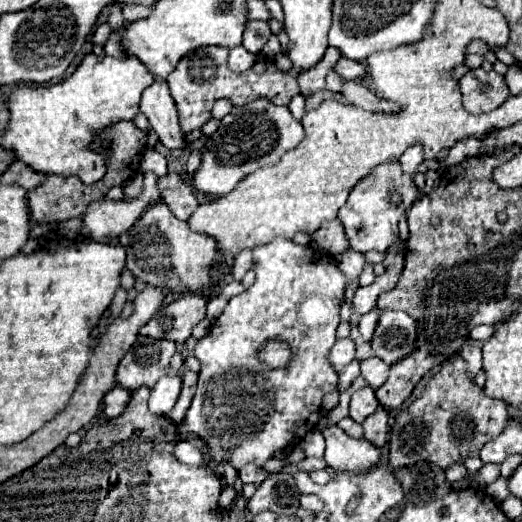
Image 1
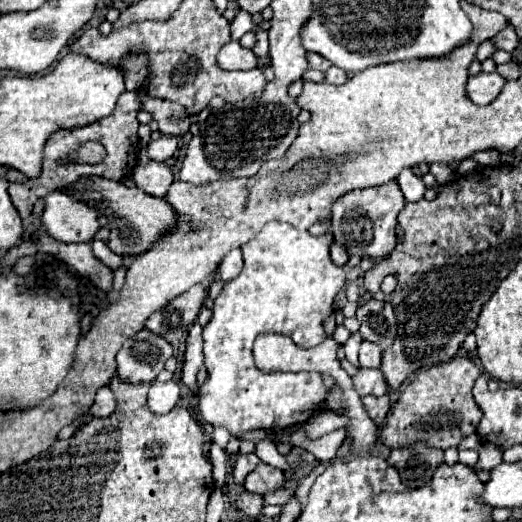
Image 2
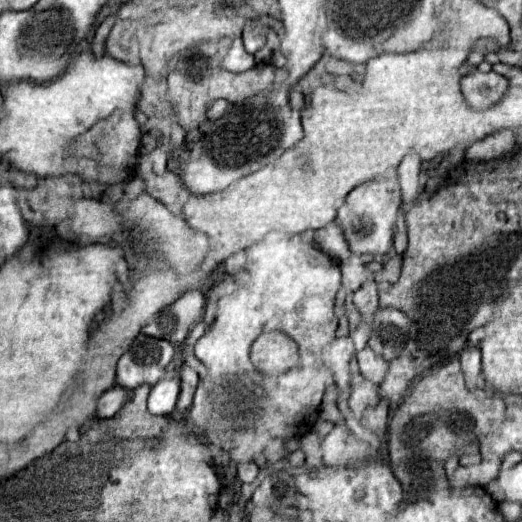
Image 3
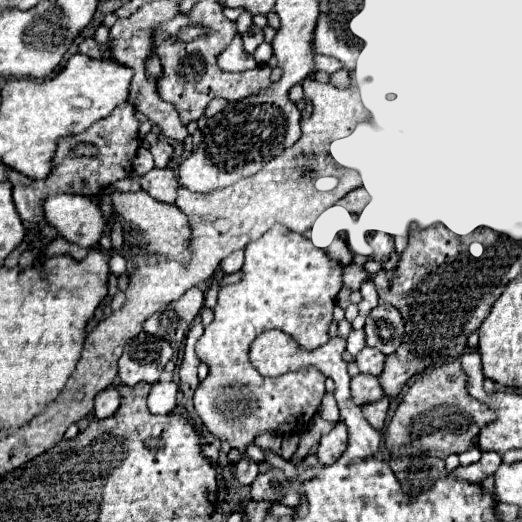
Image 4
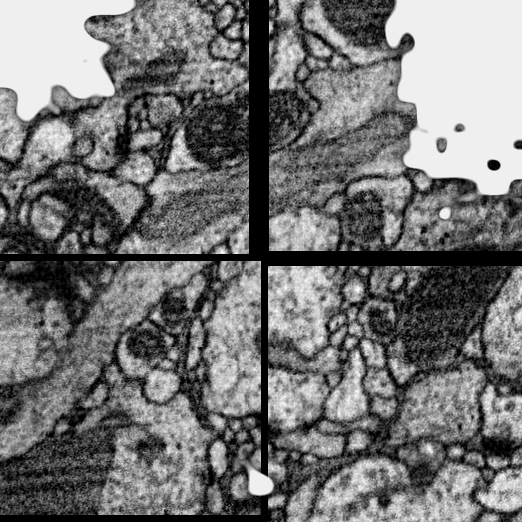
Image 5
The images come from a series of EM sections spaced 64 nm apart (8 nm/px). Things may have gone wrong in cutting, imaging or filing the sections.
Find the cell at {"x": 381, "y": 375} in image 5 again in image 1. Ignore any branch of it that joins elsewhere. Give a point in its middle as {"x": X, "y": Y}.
{"x": 364, "y": 404}

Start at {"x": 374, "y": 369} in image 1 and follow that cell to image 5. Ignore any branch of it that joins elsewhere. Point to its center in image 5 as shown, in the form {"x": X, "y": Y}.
{"x": 376, "y": 356}

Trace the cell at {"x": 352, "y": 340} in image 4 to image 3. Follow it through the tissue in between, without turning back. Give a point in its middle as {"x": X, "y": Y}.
{"x": 362, "y": 336}

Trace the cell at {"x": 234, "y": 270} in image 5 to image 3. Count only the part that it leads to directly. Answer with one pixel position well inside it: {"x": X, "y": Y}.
{"x": 236, "y": 264}

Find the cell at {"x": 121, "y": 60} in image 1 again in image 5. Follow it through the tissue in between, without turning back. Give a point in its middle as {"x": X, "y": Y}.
{"x": 10, "y": 99}

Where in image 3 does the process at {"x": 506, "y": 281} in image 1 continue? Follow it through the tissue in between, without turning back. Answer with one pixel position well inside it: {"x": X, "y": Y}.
{"x": 470, "y": 244}

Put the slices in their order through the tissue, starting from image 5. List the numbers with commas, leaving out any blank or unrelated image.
5, 2, 4, 3, 1

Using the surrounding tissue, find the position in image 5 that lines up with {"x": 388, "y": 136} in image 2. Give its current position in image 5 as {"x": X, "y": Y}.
{"x": 396, "y": 126}

